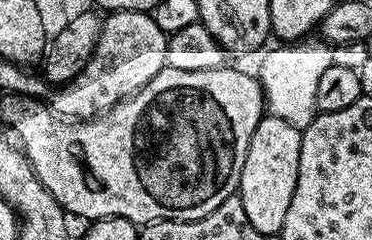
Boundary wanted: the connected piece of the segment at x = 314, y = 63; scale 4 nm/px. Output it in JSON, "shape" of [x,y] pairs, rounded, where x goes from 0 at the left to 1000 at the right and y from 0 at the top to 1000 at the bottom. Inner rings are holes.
{"shape":[[[823,171],[817,183],[745,183],[737,208],[715,204],[699,229],[704,233],[702,279],[685,292],[702,375],[712,388],[715,463],[731,488],[772,500],[772,517],[806,546],[833,525],[852,488],[847,379],[868,300],[879,300],[879,283],[898,271],[887,196],[871,171],[849,171]],[[820,183],[823,192],[809,192]]]}

